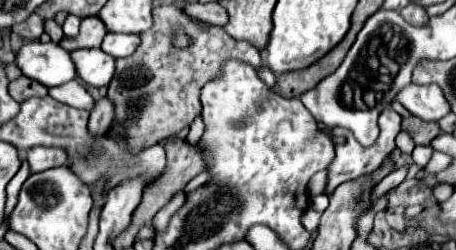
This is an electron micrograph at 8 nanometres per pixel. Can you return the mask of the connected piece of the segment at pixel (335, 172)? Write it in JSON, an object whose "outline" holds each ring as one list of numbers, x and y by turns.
{"outline":[[384,110,382,114,380,114,380,120,378,120,378,124,380,124,380,138,378,138,378,142,374,144,374,146,370,146,370,148,364,148,364,146,360,146,358,144,358,140,352,136,352,132,348,132,348,130,344,130,344,128,328,128,326,132,328,134,332,134,332,140,334,140,334,144,336,144,336,158,332,160,332,164,328,166,328,182,326,182,326,194,330,196,340,184,344,184,344,182,350,182,350,180,356,180,356,178,360,178,360,176,368,176,368,174,372,174,372,172,376,172,382,164,384,164,384,160,394,152,394,148,396,148,396,136,398,136,398,132,400,132,400,122,402,122,402,118,400,118,400,114,396,114,394,110]]}

